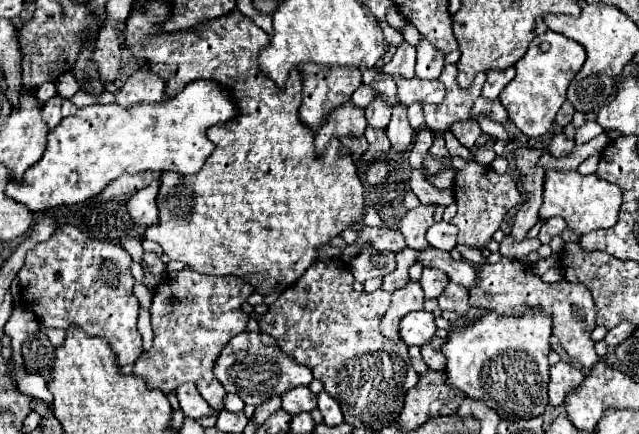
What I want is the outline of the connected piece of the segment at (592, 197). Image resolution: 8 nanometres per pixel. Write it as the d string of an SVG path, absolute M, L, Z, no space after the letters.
M548 169L544 177L544 203L540 207L540 219L564 217L568 227L578 235L586 235L596 229L614 227L618 221L618 209L622 203L622 191L596 175L580 175L578 171Z

